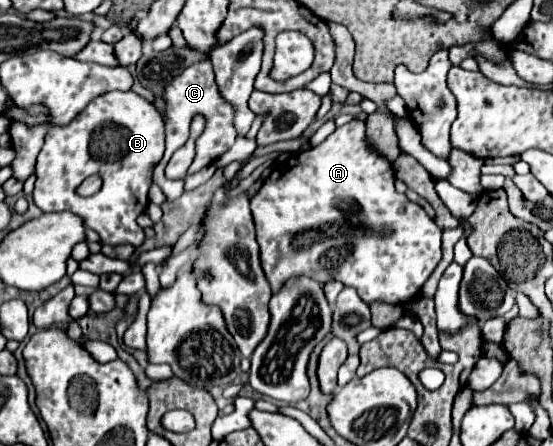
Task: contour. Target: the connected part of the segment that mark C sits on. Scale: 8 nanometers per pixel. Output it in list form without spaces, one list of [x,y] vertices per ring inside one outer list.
[[[199,61],[189,65],[181,75],[177,75],[165,89],[163,89],[163,101],[165,101],[165,123],[167,123],[167,149],[165,155],[161,159],[161,163],[157,165],[155,173],[153,173],[153,181],[163,189],[163,193],[167,195],[167,201],[177,199],[183,193],[183,181],[173,181],[165,177],[165,167],[171,159],[171,155],[183,147],[187,143],[189,137],[189,127],[195,115],[203,115],[205,117],[205,131],[197,137],[195,145],[197,145],[197,155],[193,159],[193,165],[189,167],[189,173],[197,173],[199,169],[211,165],[213,161],[217,161],[233,143],[235,143],[235,125],[233,125],[233,117],[235,117],[235,109],[231,107],[231,103],[227,103],[217,89],[215,83],[215,75],[213,75],[213,67],[211,61]]]

